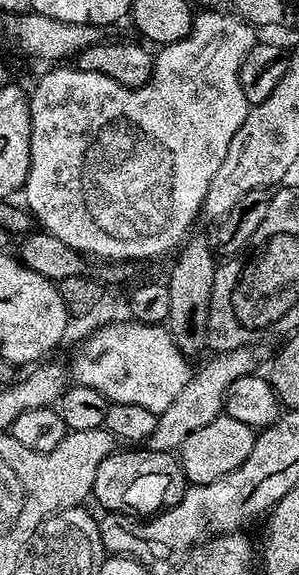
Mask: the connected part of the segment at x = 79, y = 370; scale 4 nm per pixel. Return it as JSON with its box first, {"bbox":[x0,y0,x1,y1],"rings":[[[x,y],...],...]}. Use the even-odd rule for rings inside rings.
{"bbox":[69,323,193,412],"rings":[[[111,323],[95,331],[69,359],[69,375],[78,386],[97,389],[111,403],[141,405],[161,412],[185,389],[193,374],[188,356],[173,341],[166,326],[153,323]]]}

